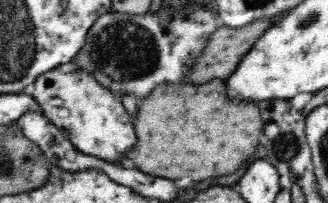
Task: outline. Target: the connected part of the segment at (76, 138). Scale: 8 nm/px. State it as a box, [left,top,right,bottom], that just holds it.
[32,67,137,163]

